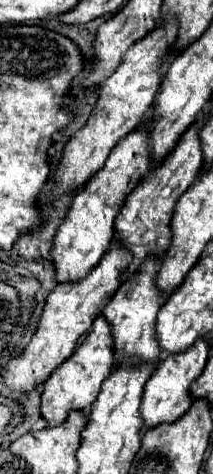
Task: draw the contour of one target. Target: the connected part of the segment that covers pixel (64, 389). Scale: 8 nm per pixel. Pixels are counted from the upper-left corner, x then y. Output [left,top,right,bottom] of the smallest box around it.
[41,315,115,425]

